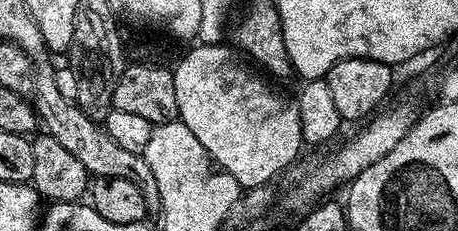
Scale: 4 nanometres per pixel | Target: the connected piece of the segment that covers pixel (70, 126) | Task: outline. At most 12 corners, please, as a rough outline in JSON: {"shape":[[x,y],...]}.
{"shape":[[34,62],[42,128],[92,178],[117,175],[158,210],[143,154],[120,147],[57,87],[56,66]]}

